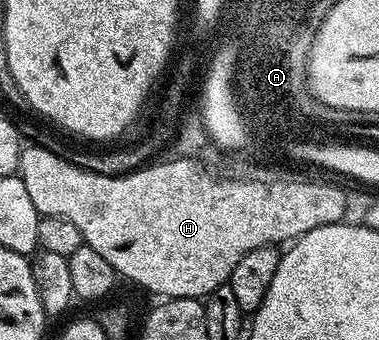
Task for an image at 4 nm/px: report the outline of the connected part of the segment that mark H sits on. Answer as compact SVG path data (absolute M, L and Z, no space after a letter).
M32 143L32 148L24 147L19 153L19 170L17 175L25 182L25 191L29 193L29 198L33 201L33 206L37 206L40 217L52 216L53 218L65 218L65 222L73 222L77 230L81 230L83 243L97 250L101 257L109 262L115 271L116 277L132 280L135 284L140 284L147 292L156 292L159 298L193 298L198 300L210 296L213 290L220 288L222 284L230 281L233 274L233 266L241 262L249 250L257 250L261 246L270 244L272 246L282 245L282 240L294 242L300 236L304 236L309 230L338 224L344 219L347 212L347 196L335 184L322 184L318 178L310 180L222 180L204 175L200 161L195 158L174 158L167 160L164 164L148 163L146 166L136 168L134 172L119 172L118 174L108 174L106 172L90 172L87 168L79 167L78 163L61 158L55 152L44 148L42 144Z

